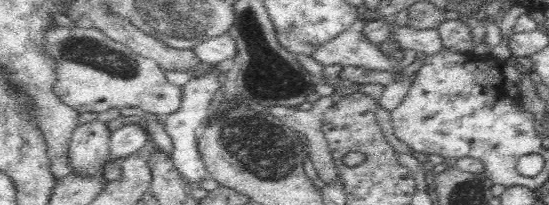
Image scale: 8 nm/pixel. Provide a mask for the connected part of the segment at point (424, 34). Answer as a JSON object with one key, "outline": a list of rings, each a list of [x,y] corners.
{"outline":[[[391,22],[390,37],[398,41],[402,50],[414,49],[420,57],[434,55],[443,48],[437,29],[424,28],[416,30],[408,25],[401,27]]]}

